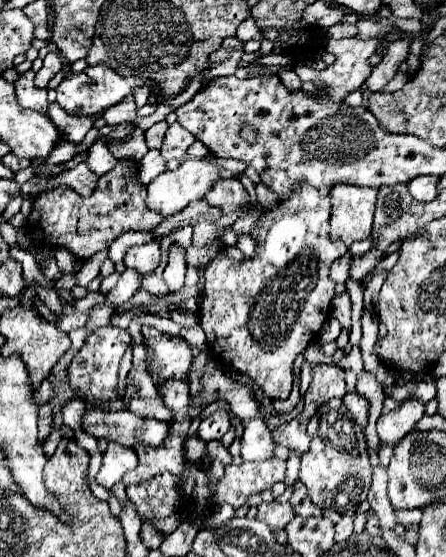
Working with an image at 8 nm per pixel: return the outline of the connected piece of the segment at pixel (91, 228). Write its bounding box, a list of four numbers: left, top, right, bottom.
[26,160,162,260]

